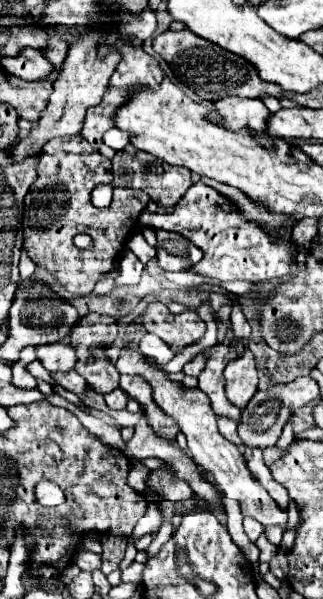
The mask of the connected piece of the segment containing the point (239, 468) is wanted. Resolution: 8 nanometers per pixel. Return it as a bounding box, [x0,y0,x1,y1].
[116,347,288,527]

